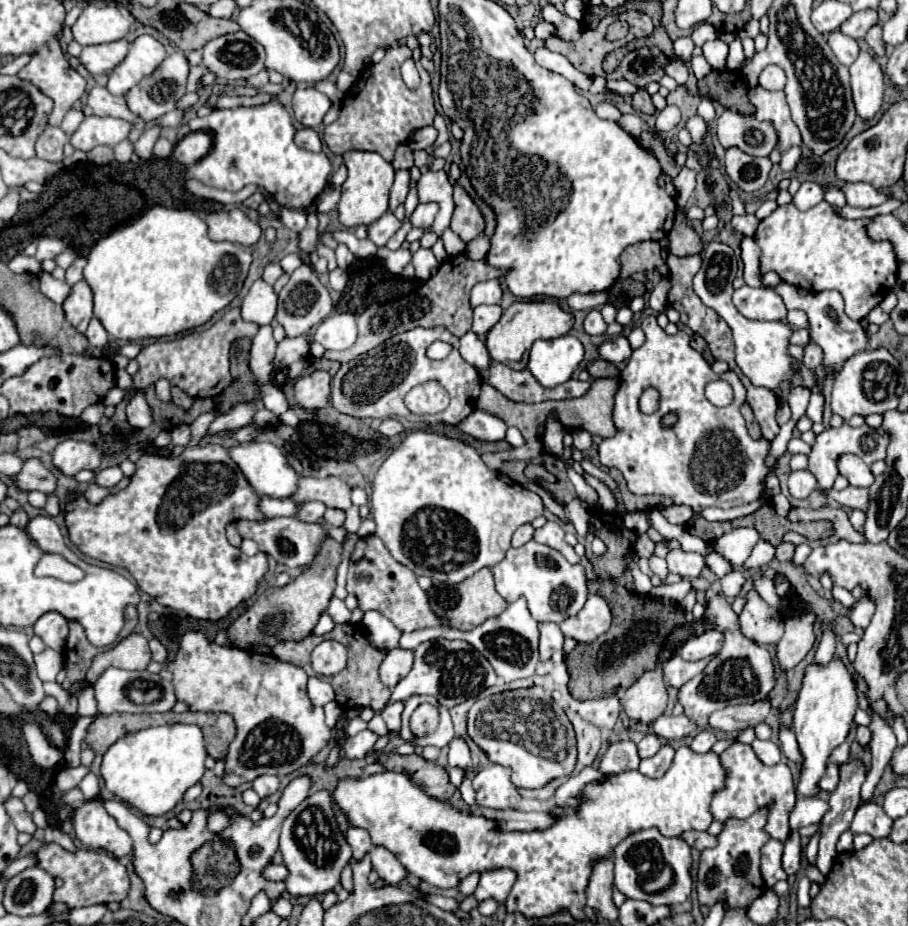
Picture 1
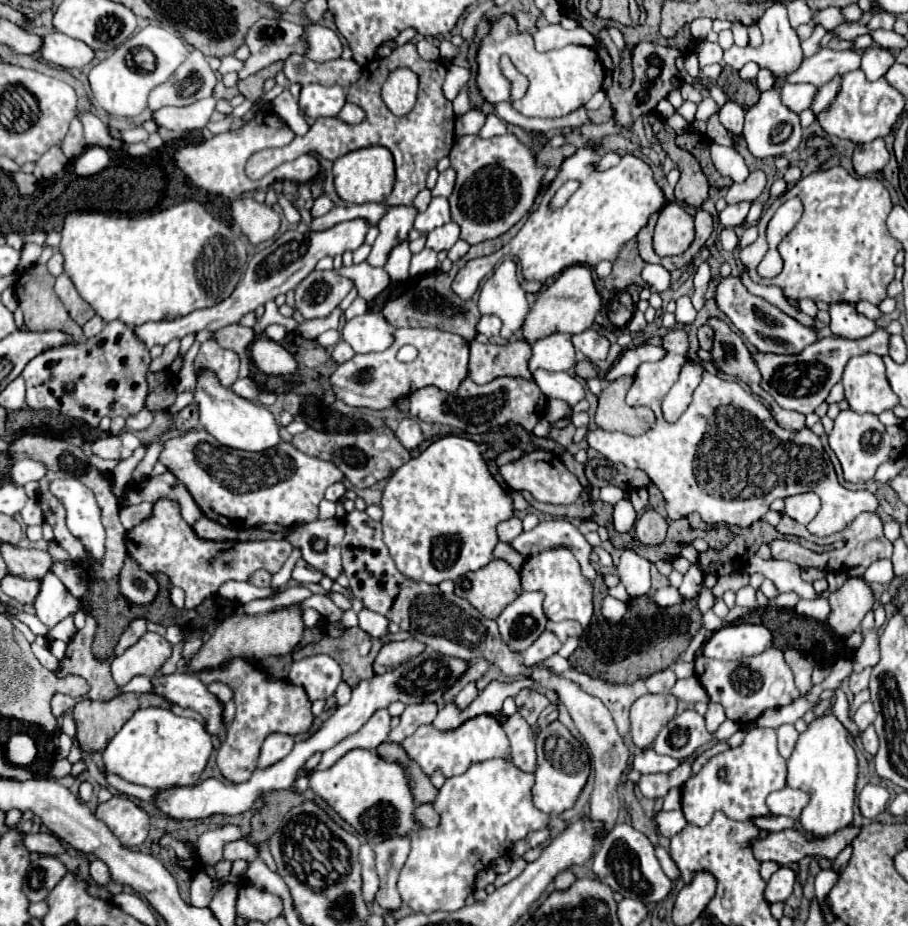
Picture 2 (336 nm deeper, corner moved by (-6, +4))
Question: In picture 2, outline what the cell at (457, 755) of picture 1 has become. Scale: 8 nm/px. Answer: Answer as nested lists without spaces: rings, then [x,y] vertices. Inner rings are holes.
[[[469,683],[469,685],[455,697],[455,705],[463,711],[463,709],[467,709],[467,707],[477,699],[477,695],[479,695],[479,691],[475,689],[475,683]]]

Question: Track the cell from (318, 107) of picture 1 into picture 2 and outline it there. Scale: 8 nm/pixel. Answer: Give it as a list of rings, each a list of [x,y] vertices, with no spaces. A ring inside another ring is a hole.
[[[313,83],[301,87],[299,107],[311,119],[335,117],[343,105],[345,105],[345,89],[341,85],[325,87]]]

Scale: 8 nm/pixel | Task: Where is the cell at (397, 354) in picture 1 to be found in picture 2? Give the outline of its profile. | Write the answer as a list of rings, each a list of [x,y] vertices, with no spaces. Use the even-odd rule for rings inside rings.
[[[395,329],[393,345],[379,353],[355,355],[353,359],[341,363],[331,375],[331,387],[337,399],[343,399],[351,407],[369,409],[391,409],[399,399],[409,397],[421,387],[435,385],[441,391],[455,393],[469,375],[469,343],[455,333],[441,329]],[[403,345],[413,345],[419,355],[411,363],[401,363],[397,351]],[[377,399],[377,401],[375,401]],[[381,399],[381,401],[379,401]]]

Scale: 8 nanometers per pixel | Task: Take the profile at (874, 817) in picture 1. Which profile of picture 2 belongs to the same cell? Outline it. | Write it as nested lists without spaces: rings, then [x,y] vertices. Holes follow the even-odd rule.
[[[865,785],[859,793],[859,809],[863,817],[875,819],[881,811],[885,811],[889,801],[889,791],[881,785]]]

